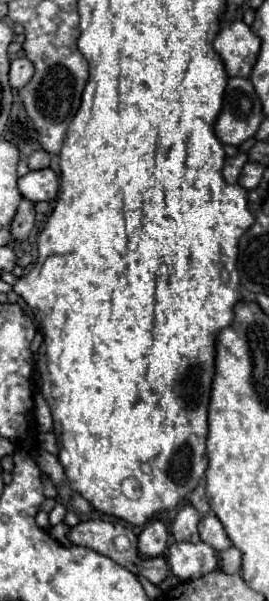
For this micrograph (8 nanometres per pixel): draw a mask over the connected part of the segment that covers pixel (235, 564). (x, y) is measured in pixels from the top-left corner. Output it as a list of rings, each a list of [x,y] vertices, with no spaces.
[[[229,547],[227,551],[221,551],[219,553],[221,557],[221,567],[225,573],[239,573],[241,571],[241,551],[235,549],[235,547]]]

